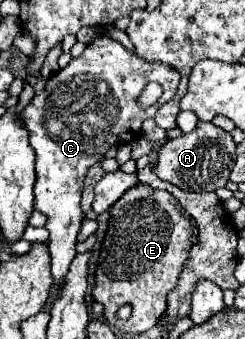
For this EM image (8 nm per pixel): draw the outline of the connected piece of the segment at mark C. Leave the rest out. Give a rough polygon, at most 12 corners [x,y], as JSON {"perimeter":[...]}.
{"perimeter":[[100,36],[22,112],[52,288],[76,256],[80,190],[180,74]]}

